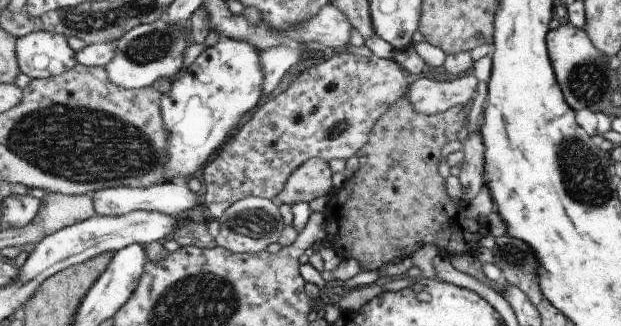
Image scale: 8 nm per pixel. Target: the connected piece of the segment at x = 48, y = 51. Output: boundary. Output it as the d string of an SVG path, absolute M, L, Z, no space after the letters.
M33 31L16 42L20 69L31 79L59 76L77 64L75 53L63 35Z

